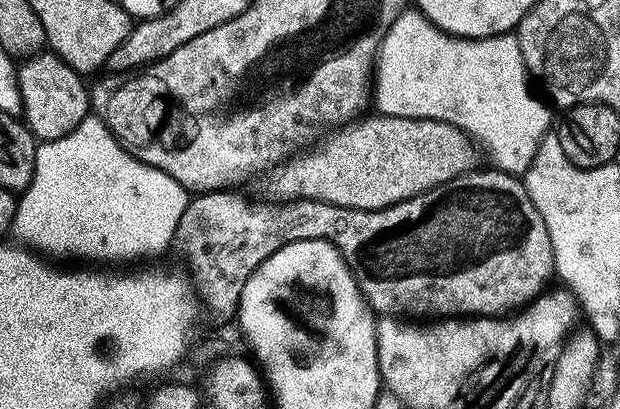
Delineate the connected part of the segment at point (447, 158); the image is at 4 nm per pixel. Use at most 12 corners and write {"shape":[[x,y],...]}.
{"shape":[[452,123],[340,126],[276,196],[376,211],[472,166]]}

